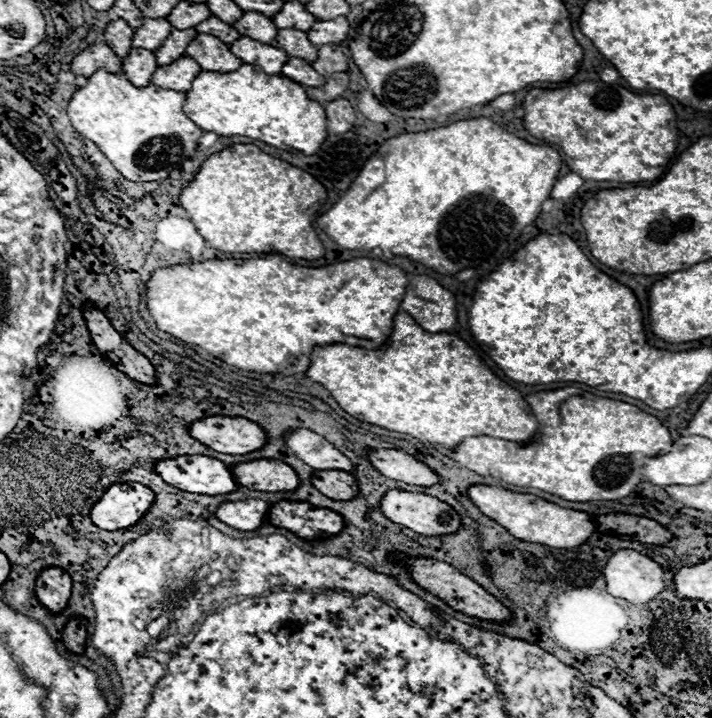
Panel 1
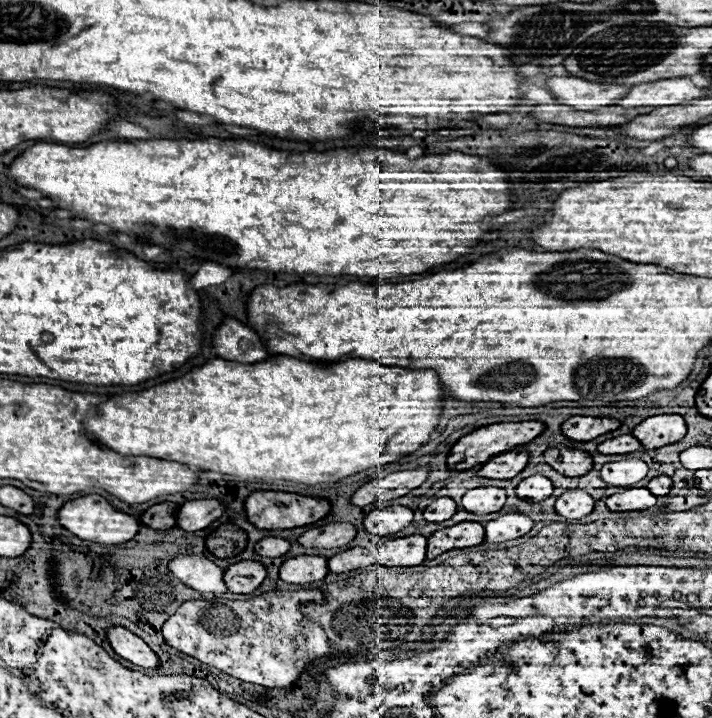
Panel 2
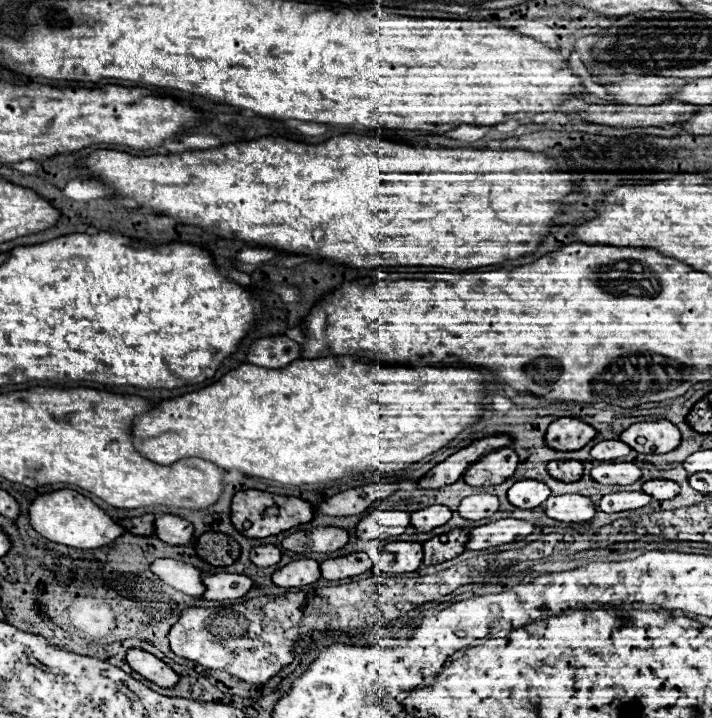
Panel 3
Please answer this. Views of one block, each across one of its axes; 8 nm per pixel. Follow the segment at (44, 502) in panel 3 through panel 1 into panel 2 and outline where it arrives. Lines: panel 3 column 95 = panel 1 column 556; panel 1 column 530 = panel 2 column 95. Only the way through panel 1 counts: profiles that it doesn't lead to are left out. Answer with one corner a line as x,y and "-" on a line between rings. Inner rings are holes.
88,494
76,500
64,502
62,508
58,510
58,524
82,540
100,542
100,544
124,544
138,534
138,526
140,526
134,516
114,510
108,504
108,500
98,494

